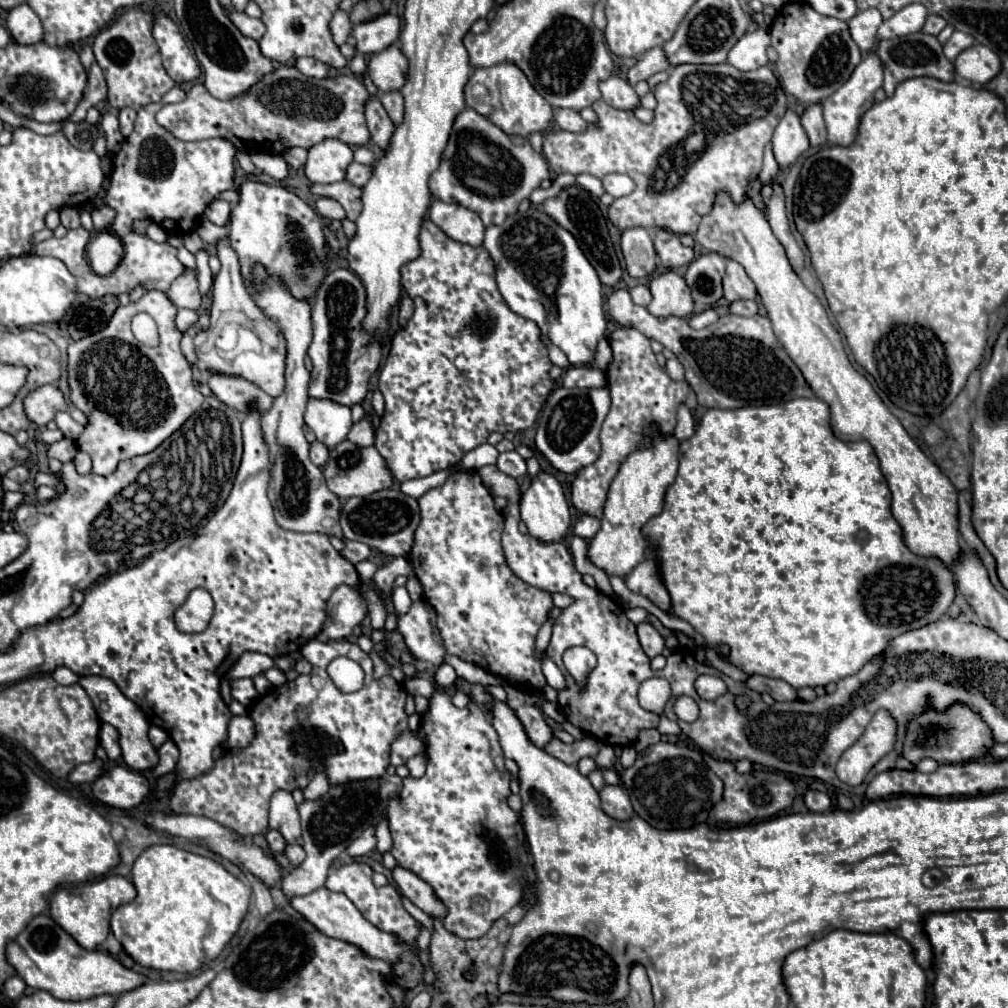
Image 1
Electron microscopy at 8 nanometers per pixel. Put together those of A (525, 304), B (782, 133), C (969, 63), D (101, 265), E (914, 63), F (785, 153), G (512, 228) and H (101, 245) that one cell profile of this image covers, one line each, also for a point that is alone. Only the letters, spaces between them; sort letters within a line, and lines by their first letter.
A G
B F
C
D H
E

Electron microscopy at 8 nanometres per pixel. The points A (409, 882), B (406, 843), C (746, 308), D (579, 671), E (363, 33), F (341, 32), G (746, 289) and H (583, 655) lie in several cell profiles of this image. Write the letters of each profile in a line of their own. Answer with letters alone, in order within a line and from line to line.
A
B
C
D H
E
F
G

